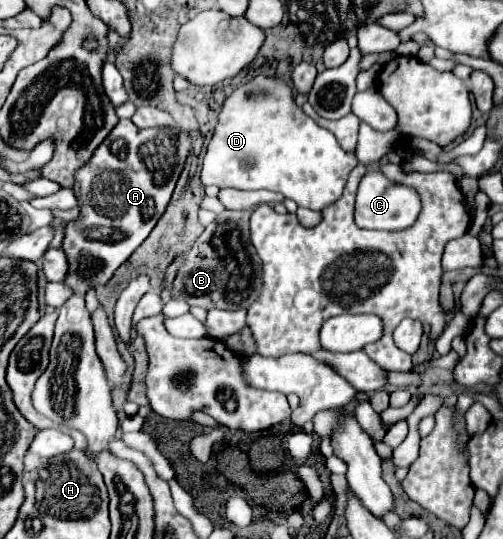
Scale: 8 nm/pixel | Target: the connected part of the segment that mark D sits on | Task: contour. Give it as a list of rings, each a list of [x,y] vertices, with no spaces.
[[[257,76],[257,78],[253,78],[251,82],[247,82],[247,84],[243,84],[241,88],[237,88],[237,90],[225,100],[225,104],[223,104],[223,108],[221,108],[221,112],[219,112],[217,130],[213,132],[213,138],[211,138],[209,148],[207,148],[207,154],[205,154],[205,158],[203,158],[201,180],[203,180],[205,186],[213,184],[213,186],[219,186],[219,188],[227,188],[227,186],[231,186],[231,188],[241,188],[241,190],[259,190],[259,188],[263,188],[263,190],[271,190],[271,192],[283,194],[285,198],[297,202],[297,206],[311,208],[311,210],[323,210],[323,208],[327,208],[329,204],[333,204],[335,200],[339,200],[339,196],[343,194],[343,188],[345,188],[345,184],[347,184],[347,178],[349,178],[349,174],[351,174],[351,170],[353,170],[355,166],[357,166],[355,154],[353,154],[353,152],[345,152],[345,150],[337,144],[337,138],[335,138],[327,128],[317,126],[309,116],[305,116],[305,112],[303,112],[301,108],[295,106],[295,102],[293,102],[293,98],[291,98],[291,88],[289,88],[287,82],[283,82],[283,80],[271,80],[271,78],[265,78],[265,76]]]

